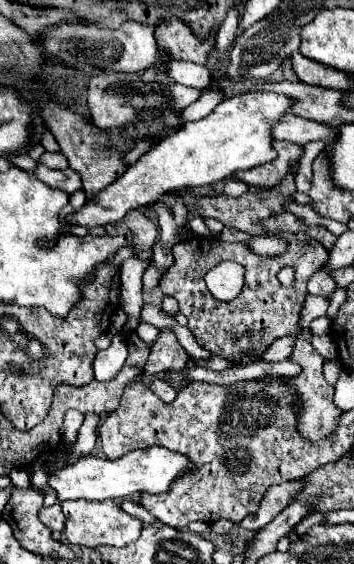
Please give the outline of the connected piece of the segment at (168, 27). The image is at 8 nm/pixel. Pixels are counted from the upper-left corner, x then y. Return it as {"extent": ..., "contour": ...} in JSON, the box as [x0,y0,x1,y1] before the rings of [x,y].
{"extent":[154,20,216,64],"contour":[[[164,20],[162,24],[158,24],[154,34],[164,54],[174,60],[190,60],[196,64],[208,62],[216,40],[216,32],[204,38],[194,36],[194,32],[190,32],[190,28],[182,24],[182,20]]]}

